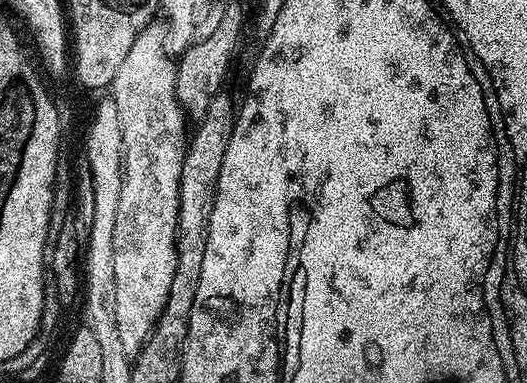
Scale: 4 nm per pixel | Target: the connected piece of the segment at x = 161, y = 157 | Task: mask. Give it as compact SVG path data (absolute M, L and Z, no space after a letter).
M149 25L133 41L133 47L129 53L125 53L125 61L121 61L121 69L117 69L117 77L113 77L109 88L110 102L117 105L117 114L121 116L121 137L123 138L123 184L121 185L121 198L117 204L117 225L113 228L113 281L117 285L117 334L121 336L121 346L128 357L139 354L140 349L146 345L151 336L151 330L163 314L163 306L169 297L169 285L173 285L173 273L177 269L177 249L175 238L177 237L177 221L179 220L179 182L181 181L181 165L187 152L189 142L189 127L187 131L188 116L177 101L175 92L175 68L176 60L172 58L165 42L165 31L162 26Z

